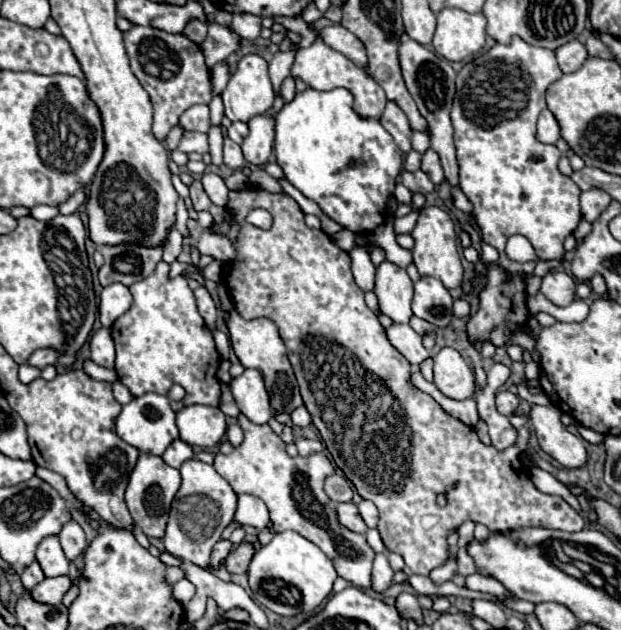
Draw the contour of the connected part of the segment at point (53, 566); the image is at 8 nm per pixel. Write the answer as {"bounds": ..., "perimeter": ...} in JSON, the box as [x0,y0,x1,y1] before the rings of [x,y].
{"bounds":[36,536,70,576],"perimeter":[[[46,536],[36,550],[36,560],[40,562],[46,576],[62,576],[68,574],[70,560],[62,552],[58,536]]]}

